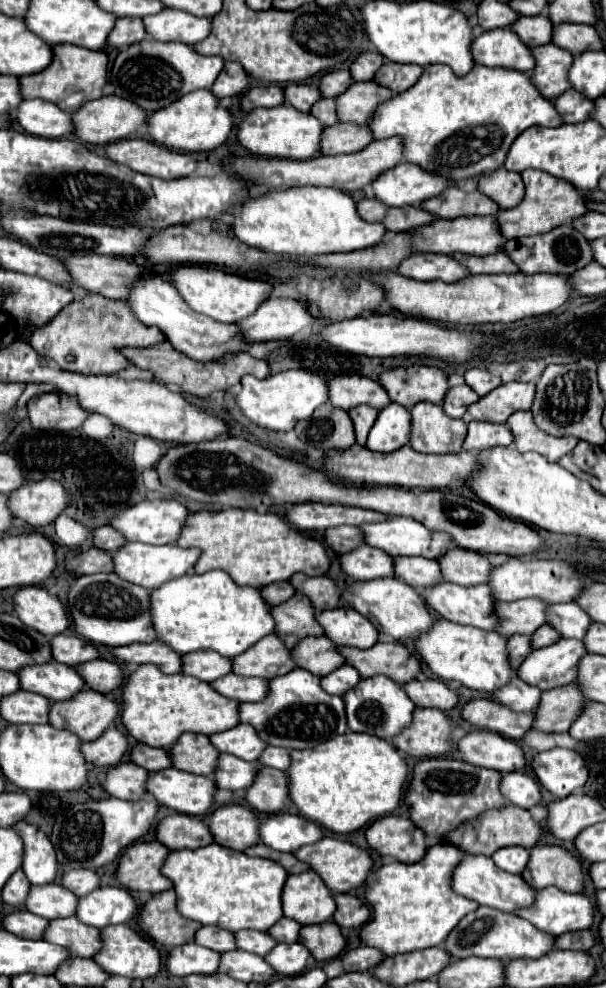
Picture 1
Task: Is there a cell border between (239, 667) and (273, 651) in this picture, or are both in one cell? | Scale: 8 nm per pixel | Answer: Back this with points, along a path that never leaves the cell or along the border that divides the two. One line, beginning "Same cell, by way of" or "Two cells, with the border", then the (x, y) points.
Same cell, by way of (258, 668)

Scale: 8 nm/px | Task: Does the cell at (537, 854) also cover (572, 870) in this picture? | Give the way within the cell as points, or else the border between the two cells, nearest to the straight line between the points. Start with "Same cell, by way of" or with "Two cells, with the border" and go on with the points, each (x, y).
Same cell, by way of (567, 861)

